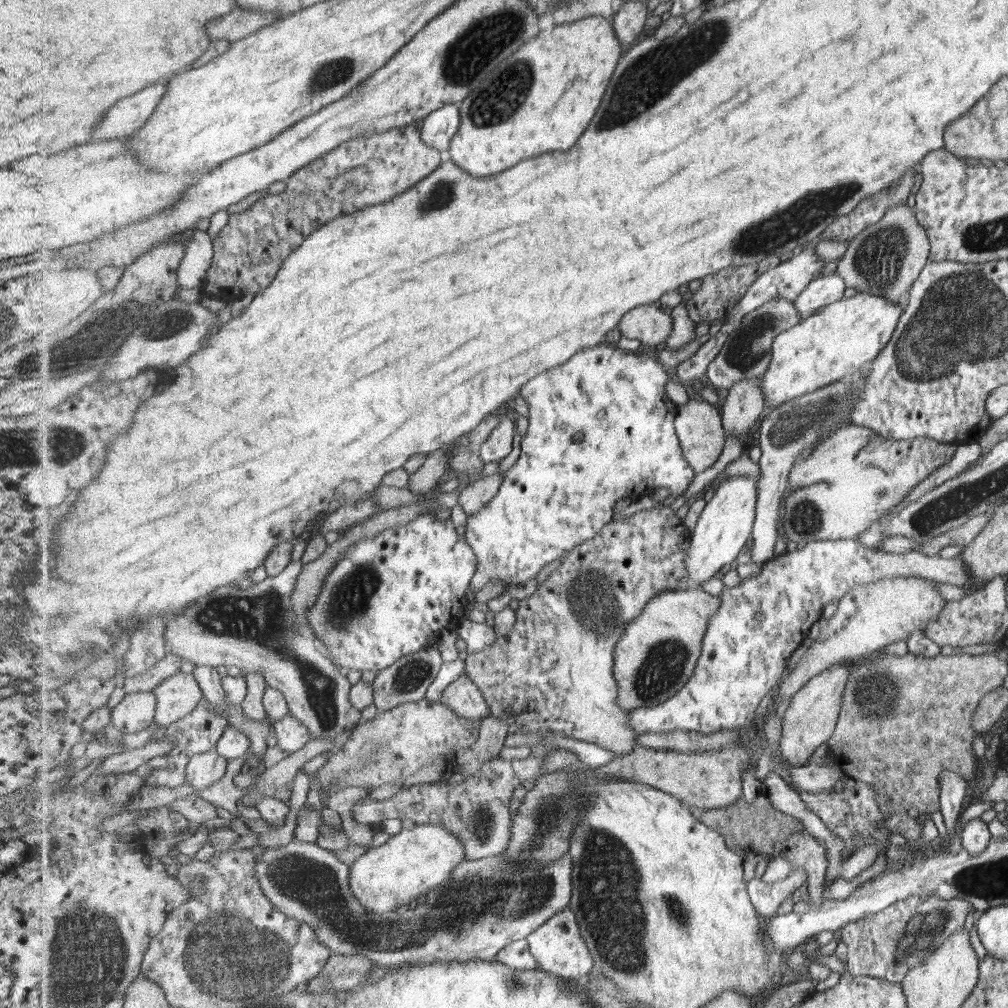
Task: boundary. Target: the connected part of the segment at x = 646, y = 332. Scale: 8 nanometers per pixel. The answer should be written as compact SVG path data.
M656 304L631 309L619 324L622 336L651 346L666 342L673 328L671 311Z

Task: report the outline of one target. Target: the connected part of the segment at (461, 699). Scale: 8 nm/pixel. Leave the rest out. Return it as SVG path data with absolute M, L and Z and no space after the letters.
M463 672L447 686L441 701L460 718L471 723L481 723L491 716L484 693L467 672Z

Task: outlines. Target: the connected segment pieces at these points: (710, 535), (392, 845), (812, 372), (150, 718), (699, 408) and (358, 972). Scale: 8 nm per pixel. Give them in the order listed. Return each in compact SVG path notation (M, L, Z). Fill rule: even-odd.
M739 475L725 479L715 489L715 495L711 497L704 509L703 514L699 517L697 526L692 529L691 545L687 547L687 572L689 572L689 581L692 587L699 588L699 584L720 576L726 569L735 565L735 560L743 552L745 544L753 536L756 515L756 505L759 502L759 481L757 478Z
M439 824L416 825L411 830L402 829L396 835L391 836L382 846L367 849L351 864L351 877L349 877L351 892L363 904L363 908L369 912L385 914L401 910L403 907L407 907L411 900L416 900L417 896L429 895L431 889L452 878L455 867L459 867L459 863L466 860L464 847L460 841L451 830L447 830L445 826L439 826Z
M867 292L857 293L851 298L844 298L827 307L819 309L817 313L802 319L802 321L782 332L775 339L773 358L770 368L763 375L763 391L769 408L775 409L787 401L799 398L807 392L815 392L817 388L823 388L825 384L834 384L837 380L846 381L857 377L882 353L883 347L894 334L899 316L902 316L905 308L905 299L899 302L886 300L883 296L874 296Z
M154 691L136 692L124 696L112 709L112 724L121 734L134 734L155 722L157 696Z
M691 398L687 404L678 407L676 431L682 444L684 455L696 473L701 474L719 460L726 446L726 432L722 423L722 412L707 401L697 402Z
M334 953L307 990L312 994L324 990L351 992L373 974L376 965L367 956Z

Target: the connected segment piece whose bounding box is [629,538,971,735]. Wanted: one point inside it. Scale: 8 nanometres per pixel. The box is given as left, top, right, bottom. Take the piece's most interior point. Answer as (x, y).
(761, 622)

